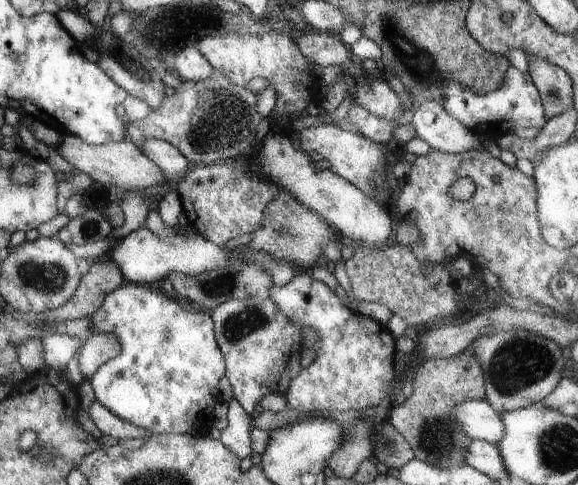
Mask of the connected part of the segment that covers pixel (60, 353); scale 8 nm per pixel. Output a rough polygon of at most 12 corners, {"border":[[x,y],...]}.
{"border":[[47,335],[45,367],[61,371],[79,351],[81,339]]}

